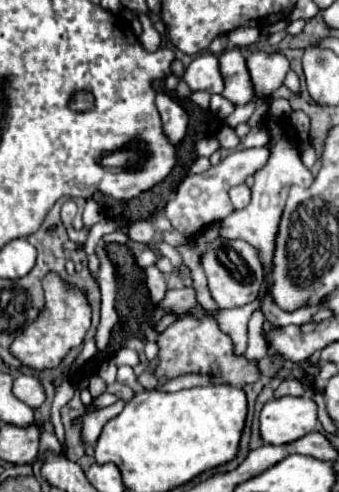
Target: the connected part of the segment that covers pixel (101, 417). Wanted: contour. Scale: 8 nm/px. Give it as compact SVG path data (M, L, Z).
M119 399L117 403L109 405L109 407L103 407L103 409L97 409L97 411L93 411L93 413L89 413L89 415L85 417L85 427L83 427L83 439L85 439L85 443L91 443L91 445L93 445L93 443L97 441L101 429L105 427L105 423L107 423L109 419L117 417L117 415L121 413L123 405L125 405L125 401Z

